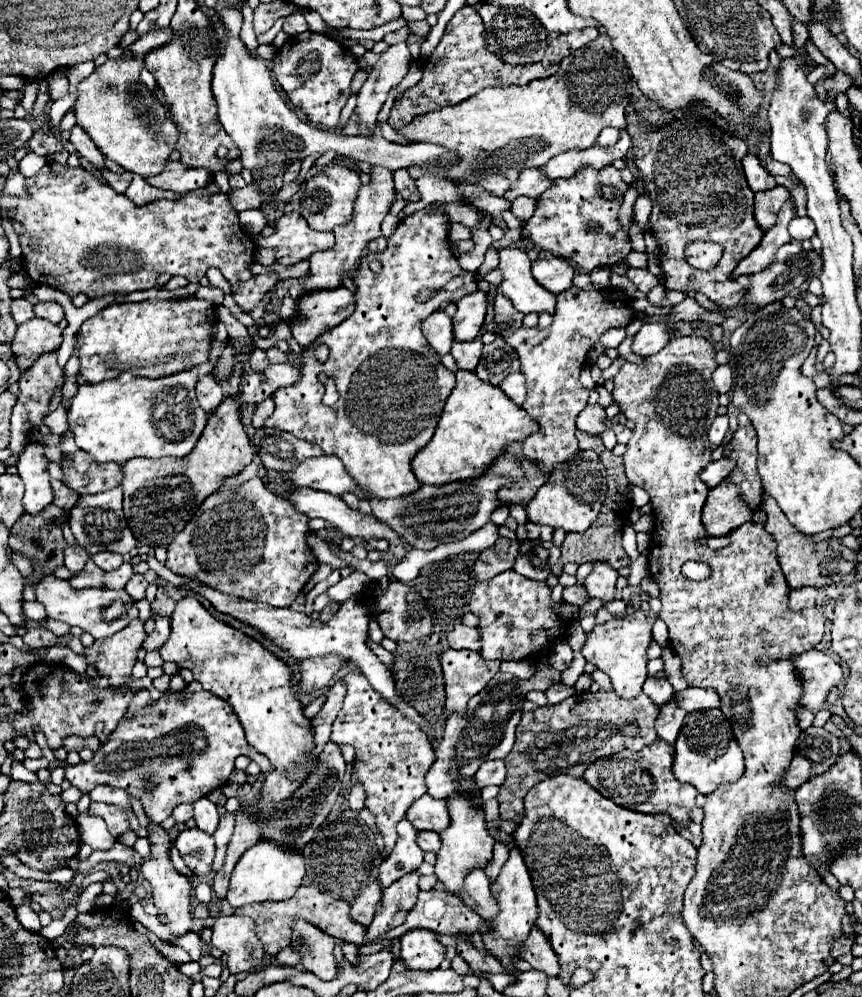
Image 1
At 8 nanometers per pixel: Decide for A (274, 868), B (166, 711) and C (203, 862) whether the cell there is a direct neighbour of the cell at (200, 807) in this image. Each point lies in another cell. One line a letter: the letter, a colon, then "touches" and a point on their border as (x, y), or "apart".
A: apart
B: touches (198, 799)
C: touches (204, 831)

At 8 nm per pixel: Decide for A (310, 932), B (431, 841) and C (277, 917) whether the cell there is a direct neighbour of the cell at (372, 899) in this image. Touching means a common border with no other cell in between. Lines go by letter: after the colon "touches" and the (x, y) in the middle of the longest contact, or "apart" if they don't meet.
A: apart
B: apart
C: touches (353, 919)

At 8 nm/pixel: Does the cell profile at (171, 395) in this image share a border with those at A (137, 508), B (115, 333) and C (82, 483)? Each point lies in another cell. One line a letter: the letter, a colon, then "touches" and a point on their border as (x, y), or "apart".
A: touches (170, 456)
B: touches (151, 377)
C: touches (89, 453)

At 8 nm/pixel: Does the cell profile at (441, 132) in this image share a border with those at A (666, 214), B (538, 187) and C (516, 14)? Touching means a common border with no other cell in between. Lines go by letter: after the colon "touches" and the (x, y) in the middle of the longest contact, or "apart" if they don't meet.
A: touches (625, 116)
B: touches (518, 177)
C: apart

